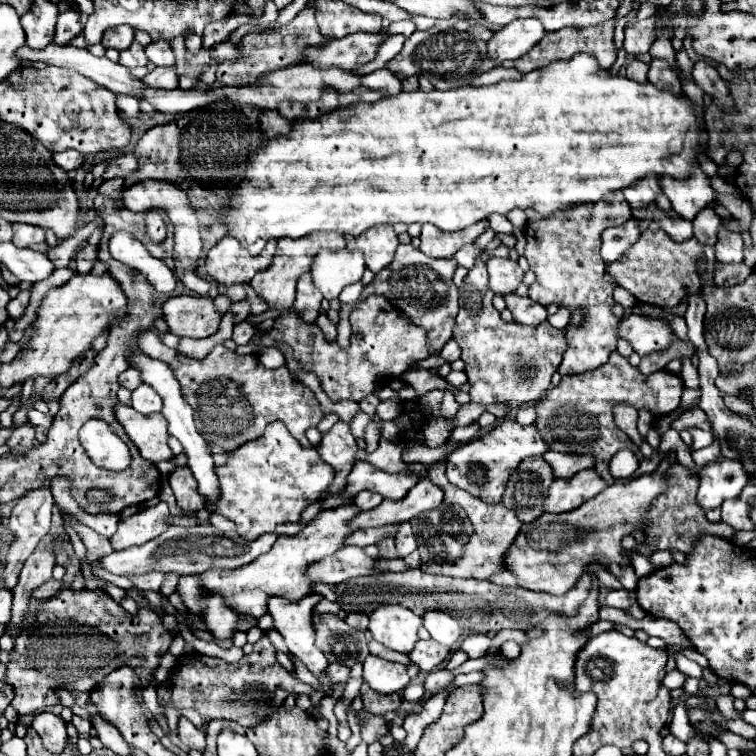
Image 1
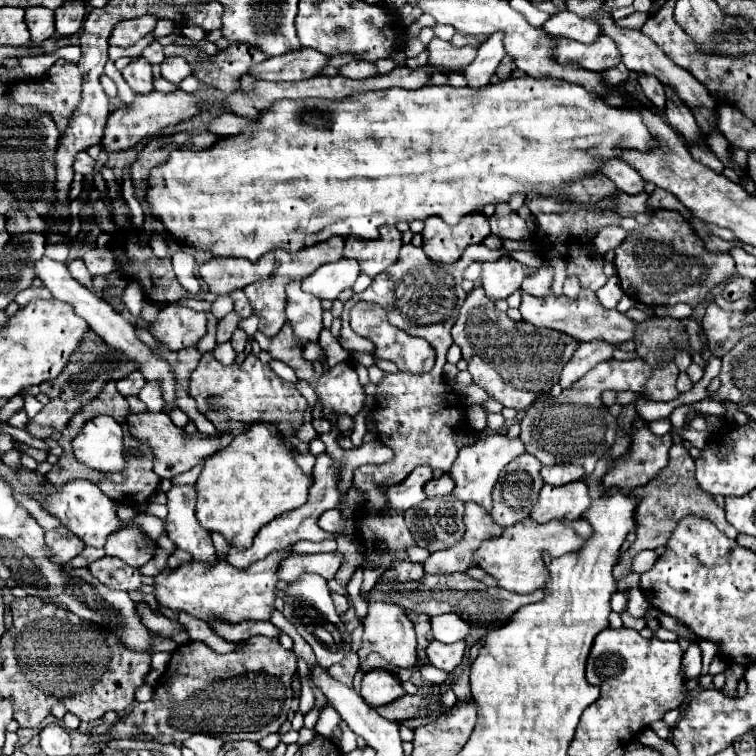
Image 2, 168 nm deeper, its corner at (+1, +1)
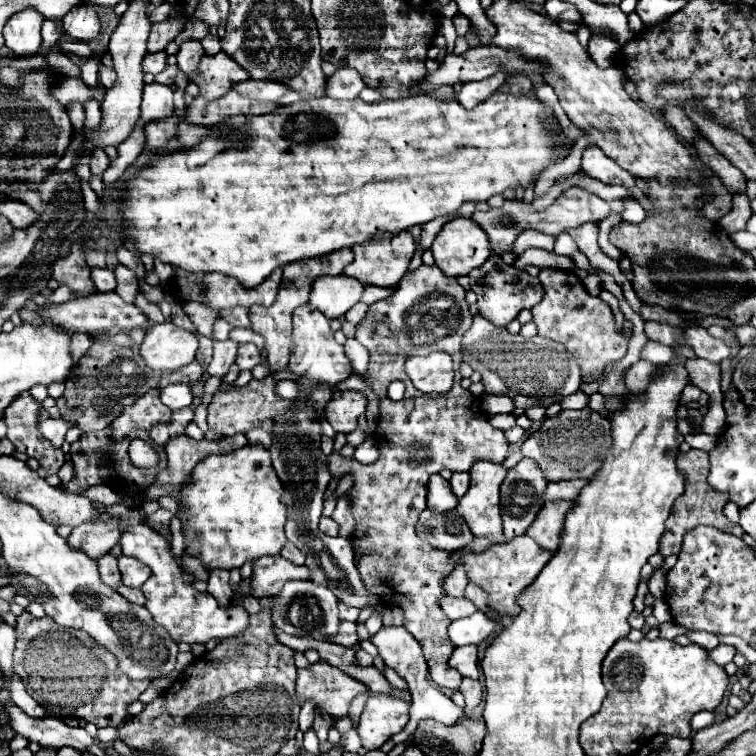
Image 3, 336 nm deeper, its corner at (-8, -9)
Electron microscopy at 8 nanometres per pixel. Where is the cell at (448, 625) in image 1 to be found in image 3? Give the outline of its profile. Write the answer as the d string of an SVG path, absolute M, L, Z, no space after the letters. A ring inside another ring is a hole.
M475 612L467 618L453 620L449 626L449 638L453 646L467 646L467 644L481 644L495 628L495 622L489 620L483 612Z

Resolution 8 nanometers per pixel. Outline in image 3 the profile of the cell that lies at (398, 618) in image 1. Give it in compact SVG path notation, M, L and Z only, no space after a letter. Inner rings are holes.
M383 626L375 636L371 636L371 642L377 646L379 650L379 656L383 658L383 662L391 668L397 670L397 674L409 684L409 690L411 690L411 710L409 710L409 724L397 734L393 736L395 742L401 742L401 740L407 740L413 732L415 732L415 726L419 724L419 720L423 718L433 718L437 722L443 722L443 724L455 724L457 720L463 718L463 710L457 708L453 704L453 700L449 696L445 696L431 680L429 680L429 672L427 672L427 662L425 662L425 656L423 656L423 650L421 650L421 644L413 638L413 634L409 634L403 626Z

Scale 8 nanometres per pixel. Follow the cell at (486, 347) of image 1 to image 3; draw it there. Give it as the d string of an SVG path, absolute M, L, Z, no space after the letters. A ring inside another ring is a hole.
M477 314L473 326L463 336L463 362L467 362L475 372L481 374L481 384L487 394L509 396L517 410L527 410L533 406L549 408L553 402L577 392L581 386L581 368L577 360L549 338L523 338L521 334L511 334L507 328L495 326L485 316Z

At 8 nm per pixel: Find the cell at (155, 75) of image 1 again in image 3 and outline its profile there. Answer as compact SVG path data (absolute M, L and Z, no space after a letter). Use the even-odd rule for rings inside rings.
M197 40L183 42L181 48L179 48L179 52L177 52L179 70L181 70L187 78L191 78L191 76L197 72L199 60L201 60L203 54L205 54L205 52L203 52L203 48L201 48L201 44L199 44Z

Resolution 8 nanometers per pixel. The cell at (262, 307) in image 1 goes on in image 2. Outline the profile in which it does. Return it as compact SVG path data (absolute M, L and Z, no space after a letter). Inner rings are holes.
M236 290L230 294L230 298L234 300L234 312L240 316L240 318L248 318L252 314L252 308L250 308L250 302L246 298L246 294L242 290Z

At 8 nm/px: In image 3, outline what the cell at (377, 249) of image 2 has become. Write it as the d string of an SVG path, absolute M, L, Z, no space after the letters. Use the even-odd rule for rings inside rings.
M399 232L393 236L381 236L377 240L369 240L369 244L353 246L355 260L343 270L347 276L357 276L365 286L381 286L381 288L393 288L399 284L399 280L409 270L409 262L415 254L415 240L409 232Z

